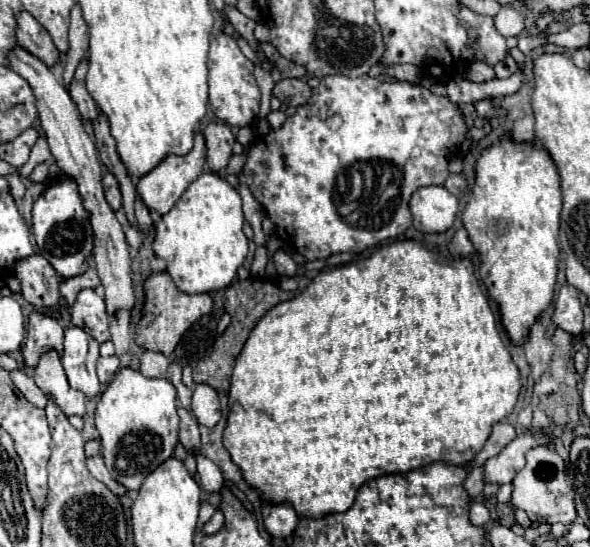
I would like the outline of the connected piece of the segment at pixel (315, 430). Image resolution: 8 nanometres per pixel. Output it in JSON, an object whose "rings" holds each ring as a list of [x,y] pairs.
{"rings":[[[404,238],[379,247],[369,259],[325,269],[295,299],[273,307],[251,331],[231,377],[231,411],[225,427],[225,449],[239,465],[245,481],[259,489],[269,503],[293,503],[293,509],[305,517],[347,511],[353,505],[359,487],[381,473],[407,473],[429,463],[467,463],[483,449],[491,435],[491,427],[513,411],[521,391],[519,369],[513,363],[509,349],[503,345],[496,324],[495,314],[475,277],[475,265],[469,257],[451,259],[423,243]]]}

